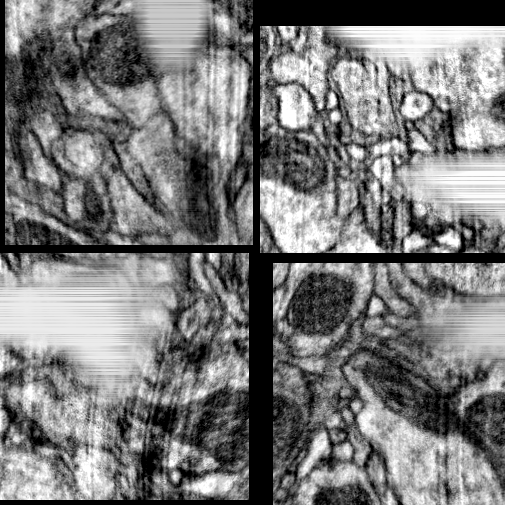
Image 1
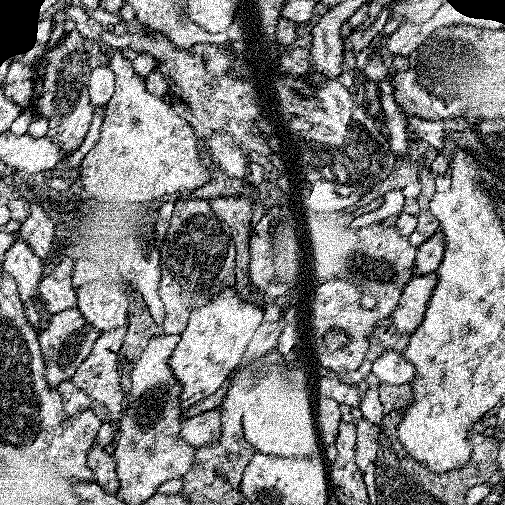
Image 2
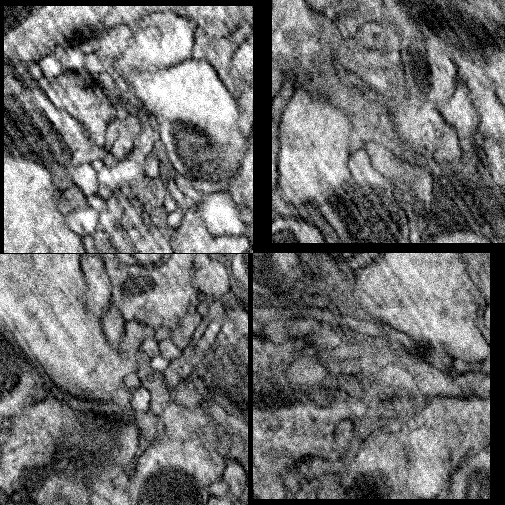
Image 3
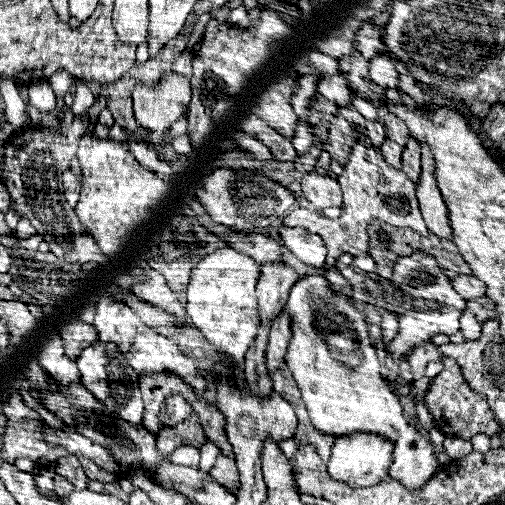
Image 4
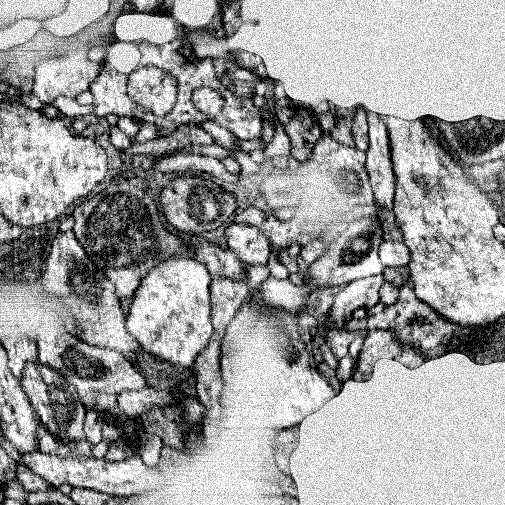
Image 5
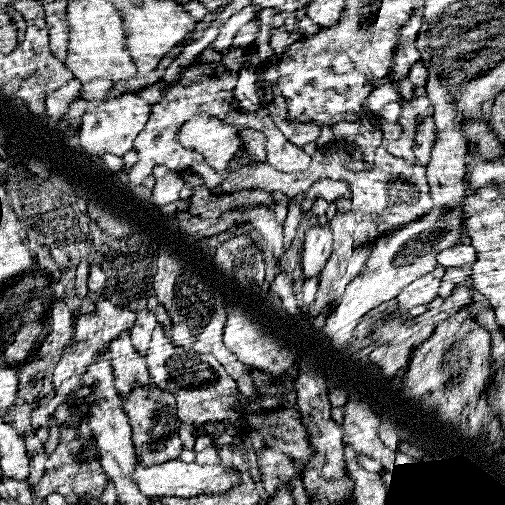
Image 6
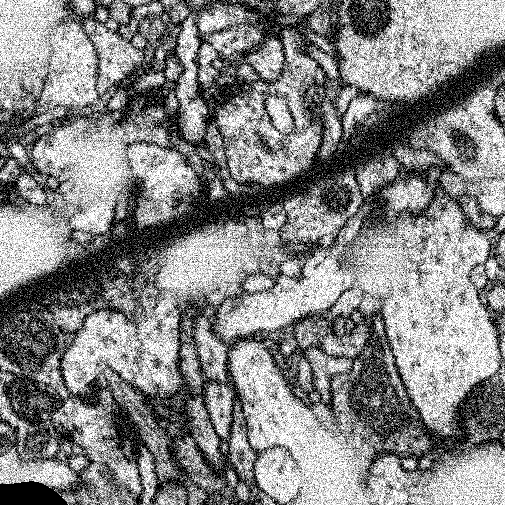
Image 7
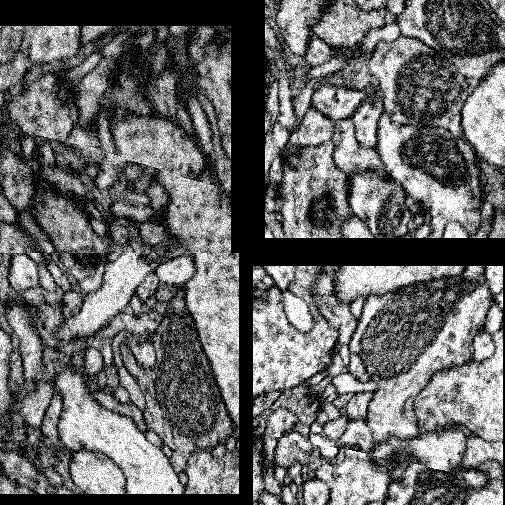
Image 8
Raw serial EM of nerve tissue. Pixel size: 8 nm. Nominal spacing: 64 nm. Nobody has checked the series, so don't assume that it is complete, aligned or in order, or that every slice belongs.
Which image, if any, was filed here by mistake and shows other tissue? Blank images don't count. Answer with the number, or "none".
none

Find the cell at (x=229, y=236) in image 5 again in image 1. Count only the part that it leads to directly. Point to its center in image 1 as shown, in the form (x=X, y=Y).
(x=295, y=109)

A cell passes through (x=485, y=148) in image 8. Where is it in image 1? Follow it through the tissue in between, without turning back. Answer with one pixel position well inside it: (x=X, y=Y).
(x=210, y=87)

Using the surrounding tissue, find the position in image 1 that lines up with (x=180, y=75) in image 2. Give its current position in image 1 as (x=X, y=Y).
(x=37, y=411)

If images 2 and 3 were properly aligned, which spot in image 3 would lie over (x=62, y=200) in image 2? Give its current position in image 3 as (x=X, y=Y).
(x=497, y=218)

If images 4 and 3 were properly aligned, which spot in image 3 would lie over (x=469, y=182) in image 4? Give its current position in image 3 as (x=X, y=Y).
(x=55, y=330)

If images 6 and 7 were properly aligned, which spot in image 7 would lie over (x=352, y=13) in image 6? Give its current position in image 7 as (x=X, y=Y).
(x=290, y=67)

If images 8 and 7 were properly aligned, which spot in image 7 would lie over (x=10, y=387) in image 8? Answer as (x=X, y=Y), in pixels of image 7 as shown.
(x=185, y=371)

